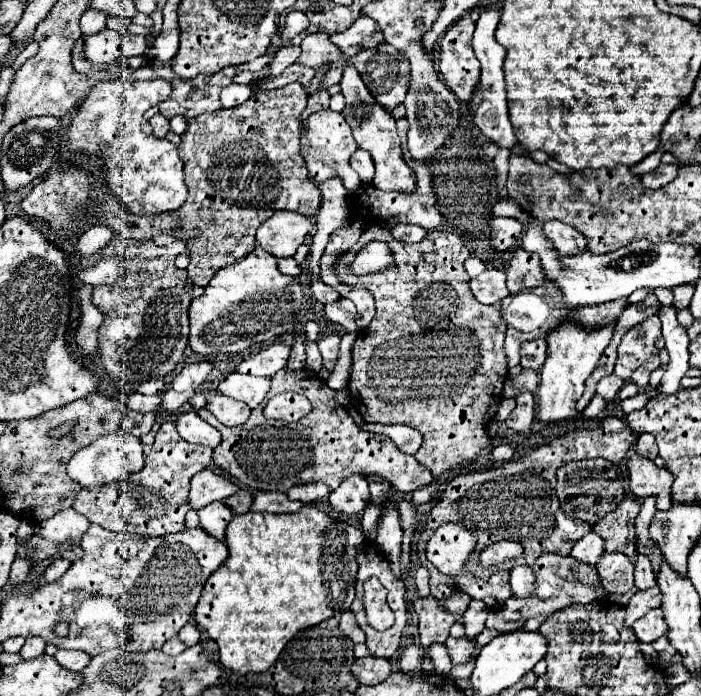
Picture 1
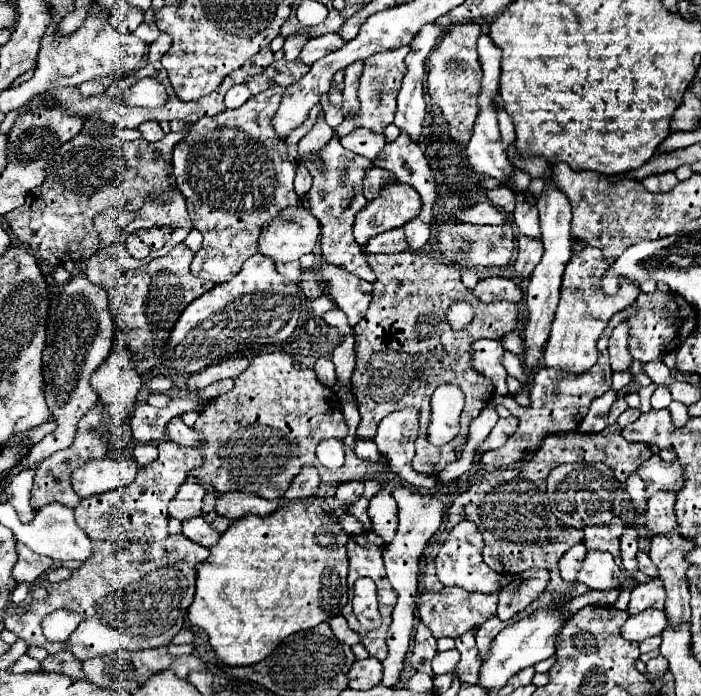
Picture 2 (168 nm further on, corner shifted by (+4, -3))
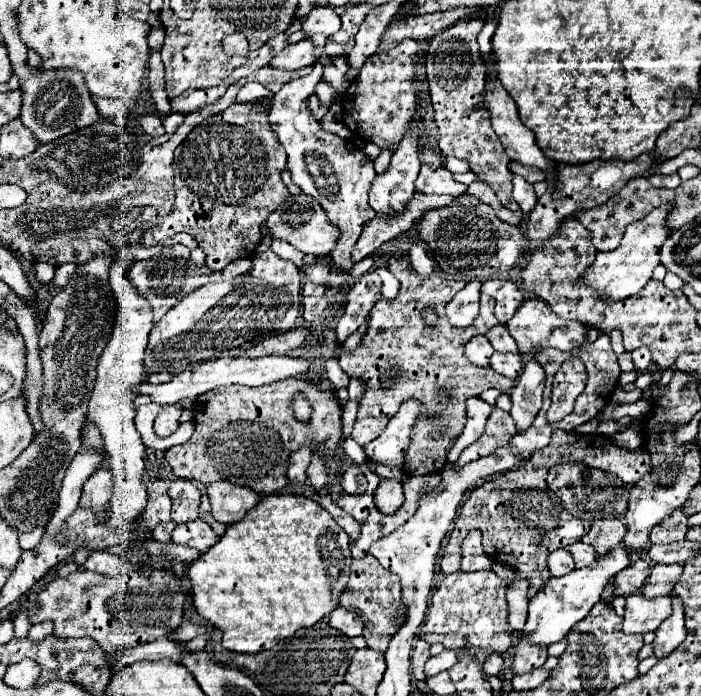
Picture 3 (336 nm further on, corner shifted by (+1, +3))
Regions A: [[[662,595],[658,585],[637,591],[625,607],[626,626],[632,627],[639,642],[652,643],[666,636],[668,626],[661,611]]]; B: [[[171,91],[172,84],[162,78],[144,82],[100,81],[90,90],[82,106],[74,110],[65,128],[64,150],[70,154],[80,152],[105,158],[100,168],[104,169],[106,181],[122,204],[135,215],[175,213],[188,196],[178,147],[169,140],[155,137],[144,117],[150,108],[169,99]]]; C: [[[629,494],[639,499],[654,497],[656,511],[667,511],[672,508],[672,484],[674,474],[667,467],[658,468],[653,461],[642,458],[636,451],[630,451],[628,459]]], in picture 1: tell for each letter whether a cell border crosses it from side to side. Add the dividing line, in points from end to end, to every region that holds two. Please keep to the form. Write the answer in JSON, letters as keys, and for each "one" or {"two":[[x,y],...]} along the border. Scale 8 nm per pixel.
{"A":{"two":[[659,607],[647,611],[632,626]]},"B":"one","C":"one"}

